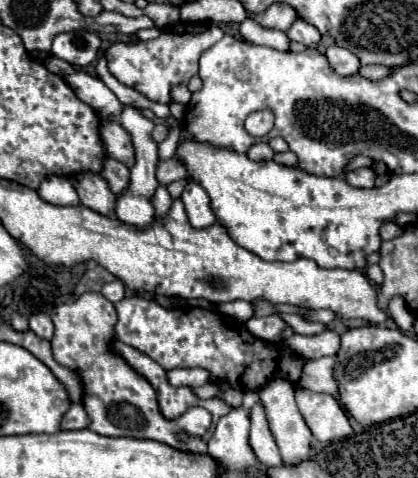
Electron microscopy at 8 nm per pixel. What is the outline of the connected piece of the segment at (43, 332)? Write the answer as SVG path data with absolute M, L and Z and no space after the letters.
M36 312L28 320L30 320L30 330L34 334L38 334L40 338L46 338L46 340L52 338L54 324L52 324L52 320L50 320L50 316L46 312Z

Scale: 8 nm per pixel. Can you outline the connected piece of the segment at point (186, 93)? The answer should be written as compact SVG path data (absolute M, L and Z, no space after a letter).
M178 85L171 91L172 102L187 105L191 99L191 92L186 85Z

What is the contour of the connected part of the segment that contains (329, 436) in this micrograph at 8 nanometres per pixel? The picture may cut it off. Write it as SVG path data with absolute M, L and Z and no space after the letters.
M298 388L296 404L304 422L308 424L310 432L318 442L338 442L342 438L352 436L352 426L334 396Z

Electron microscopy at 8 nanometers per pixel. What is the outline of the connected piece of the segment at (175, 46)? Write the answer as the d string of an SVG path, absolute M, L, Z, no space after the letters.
M178 24L176 30L164 30L162 36L138 42L134 46L128 46L124 42L116 42L106 50L108 70L110 74L124 86L136 88L140 94L154 102L170 104L170 90L176 84L188 84L188 80L198 74L198 60L202 52L206 52L210 46L214 46L224 32L216 24Z

